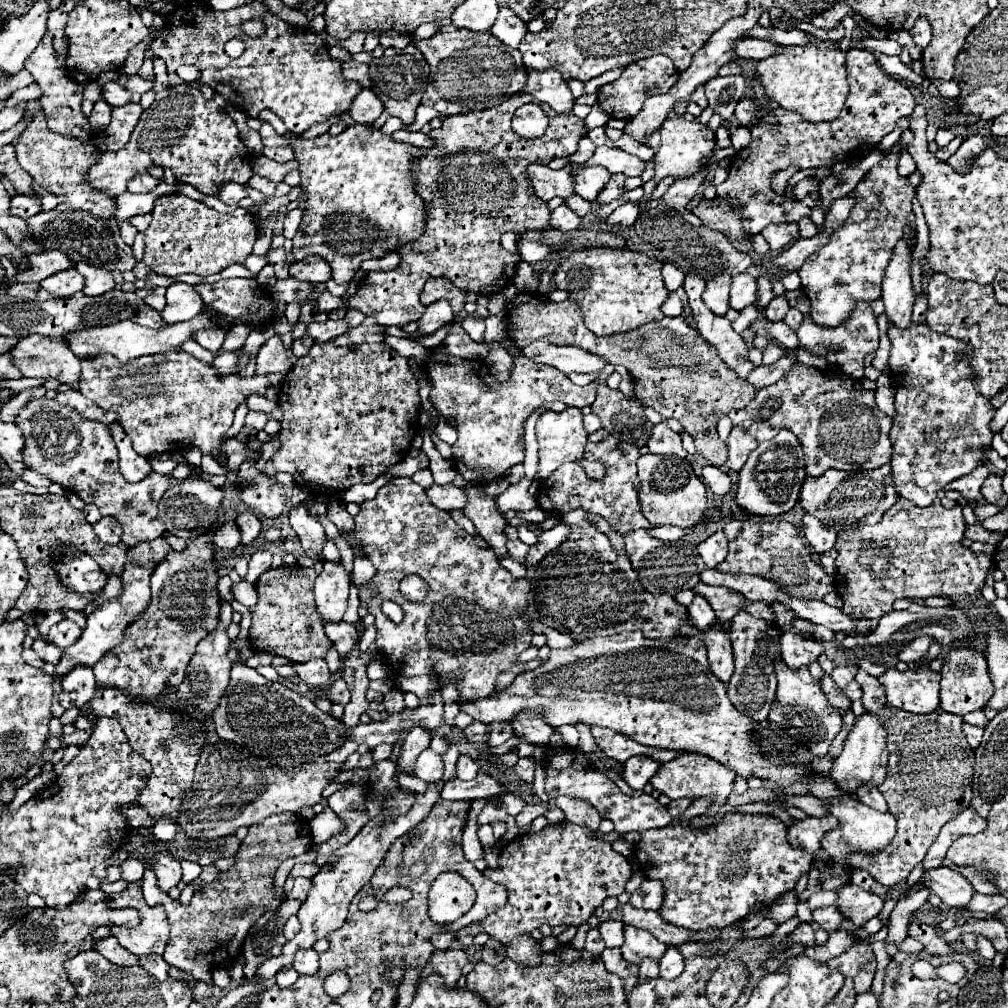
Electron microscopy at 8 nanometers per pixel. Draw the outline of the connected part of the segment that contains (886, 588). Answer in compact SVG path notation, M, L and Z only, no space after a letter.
M899 499L877 525L863 525L853 531L841 531L835 541L835 549L839 557L837 575L835 575L835 589L843 599L843 611L853 619L869 619L871 625L865 635L871 633L878 625L881 615L893 609L897 599L927 599L935 595L947 595L953 601L961 601L971 597L985 585L985 575L991 565L991 555L973 553L965 547L963 541L965 533L965 519L961 515L961 507L955 505L945 509L939 499L935 499L929 507L921 509L907 499Z

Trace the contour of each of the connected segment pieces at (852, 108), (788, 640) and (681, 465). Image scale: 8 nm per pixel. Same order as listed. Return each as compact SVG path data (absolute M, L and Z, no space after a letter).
M849 51L847 53L847 81L849 97L841 115L829 123L805 123L795 111L775 109L765 123L751 129L753 141L749 147L739 151L729 165L729 179L717 185L717 197L729 199L735 207L741 207L741 225L747 237L759 235L769 223L797 223L811 215L811 209L797 199L779 197L771 191L771 175L789 165L809 167L831 167L837 161L857 161L875 149L875 145L897 127L897 119L909 117L915 109L911 91L887 75L877 57L871 51Z
M783 633L779 637L779 645L781 645L781 657L783 661L793 667L807 667L811 661L815 661L821 653L823 653L823 643L811 637L803 637L799 633Z
M641 455L637 461L639 469L639 503L645 519L653 525L671 523L681 529L689 529L697 525L705 511L707 511L707 497L705 497L705 485L695 475L691 463L687 459L677 459L671 455Z

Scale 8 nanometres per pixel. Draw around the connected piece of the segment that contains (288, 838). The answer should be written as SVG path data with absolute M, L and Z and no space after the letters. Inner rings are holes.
M273 817L263 819L261 823L249 827L247 837L243 839L237 855L235 865L219 873L217 879L207 887L207 891L195 891L189 905L181 905L179 901L173 901L167 893L161 893L157 889L157 879L153 871L145 871L143 875L143 895L149 905L163 905L169 917L171 925L171 941L163 953L163 959L169 965L175 965L187 973L191 973L195 979L213 983L209 971L217 969L223 963L235 961L235 957L241 951L241 943L253 927L253 923L265 913L279 907L281 901L273 899L271 887L273 887L273 875L277 867L287 859L305 853L307 849L313 849L315 845L309 839L307 825L299 821L299 827L295 831L289 829L289 825L277 825L273 827Z

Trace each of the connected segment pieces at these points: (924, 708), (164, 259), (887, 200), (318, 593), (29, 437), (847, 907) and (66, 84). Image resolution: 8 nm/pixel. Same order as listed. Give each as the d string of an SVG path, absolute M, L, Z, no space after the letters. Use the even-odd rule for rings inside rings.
M889 669L879 681L885 685L887 701L895 709L927 715L939 707L941 673L931 669Z
M167 193L155 199L151 215L153 219L145 231L143 261L157 275L193 273L207 277L221 273L229 265L245 263L257 239L257 223L243 207L235 207L229 213L219 213L203 201L195 201L181 193Z
M899 149L891 151L863 175L853 189L857 203L849 217L837 231L833 231L833 239L829 239L821 251L815 251L809 259L805 259L799 271L803 291L811 301L811 319L821 327L839 327L849 321L849 315L855 311L859 301L871 303L879 299L891 251L903 235L905 225L913 227L915 235L915 187L897 171L899 153Z
M325 561L321 575L315 579L313 593L323 623L341 621L349 597L349 575L343 565Z
M47 397L33 399L29 405L25 405L21 409L21 413L17 415L15 423L23 429L23 435L25 435L25 453L23 455L25 455L27 467L47 475L53 483L63 485L67 491L73 491L85 503L95 503L101 509L101 515L115 517L123 527L121 541L127 547L133 547L141 541L153 541L153 539L157 539L159 535L165 533L165 525L159 521L157 503L161 501L163 493L167 491L171 479L167 475L149 475L141 483L127 483L119 473L117 447L113 447L113 435L111 435L107 425L83 419L75 409L61 407L57 401L47 399Z
M847 883L845 887L841 887L837 891L837 903L835 907L839 909L839 913L847 919L851 919L851 923L855 927L863 927L865 921L873 919L879 915L879 911L883 909L883 899L853 885L853 883Z
M47 31L47 35L41 39L37 49L31 53L31 57L25 61L27 71L35 77L35 83L43 89L43 97L39 99L43 105L43 113L47 117L47 125L51 131L57 131L61 135L73 135L75 139L89 139L93 135L93 127L89 123L89 117L83 115L81 103L83 103L83 85L77 83L65 69L57 67L55 51L53 51L53 35Z

